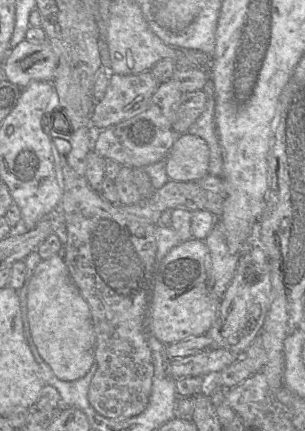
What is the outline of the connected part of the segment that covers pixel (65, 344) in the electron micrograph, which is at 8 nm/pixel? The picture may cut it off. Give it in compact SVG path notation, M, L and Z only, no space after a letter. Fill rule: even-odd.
M56 254L42 259L30 279L27 292L27 317L31 337L40 356L60 380L74 381L84 377L95 363L95 335L89 305L72 281L64 257Z

